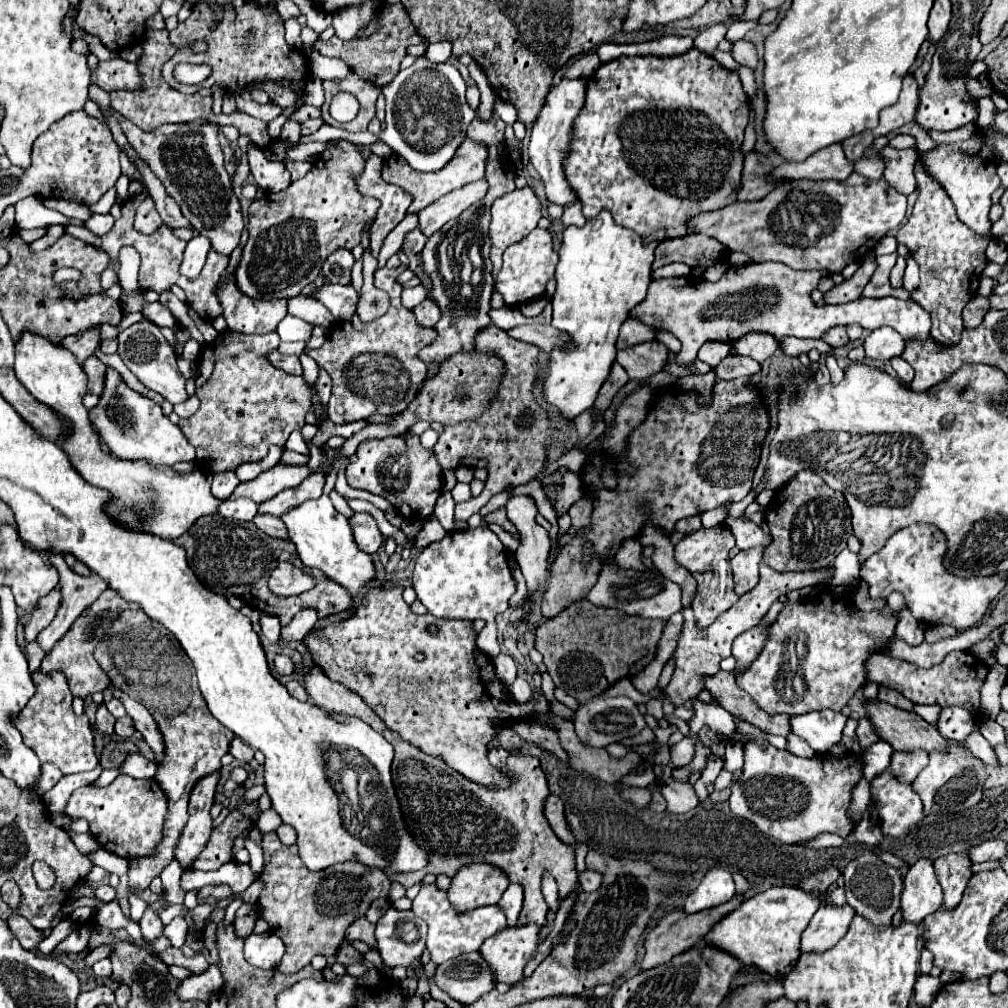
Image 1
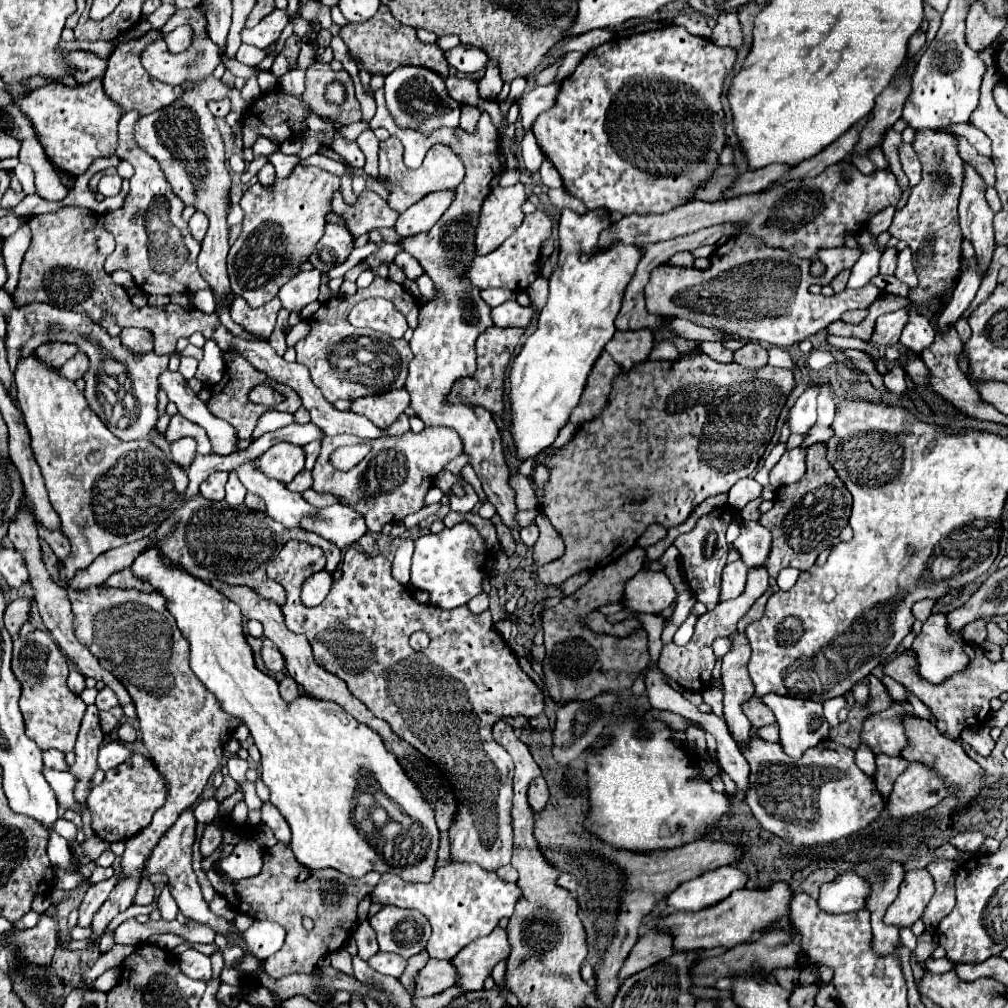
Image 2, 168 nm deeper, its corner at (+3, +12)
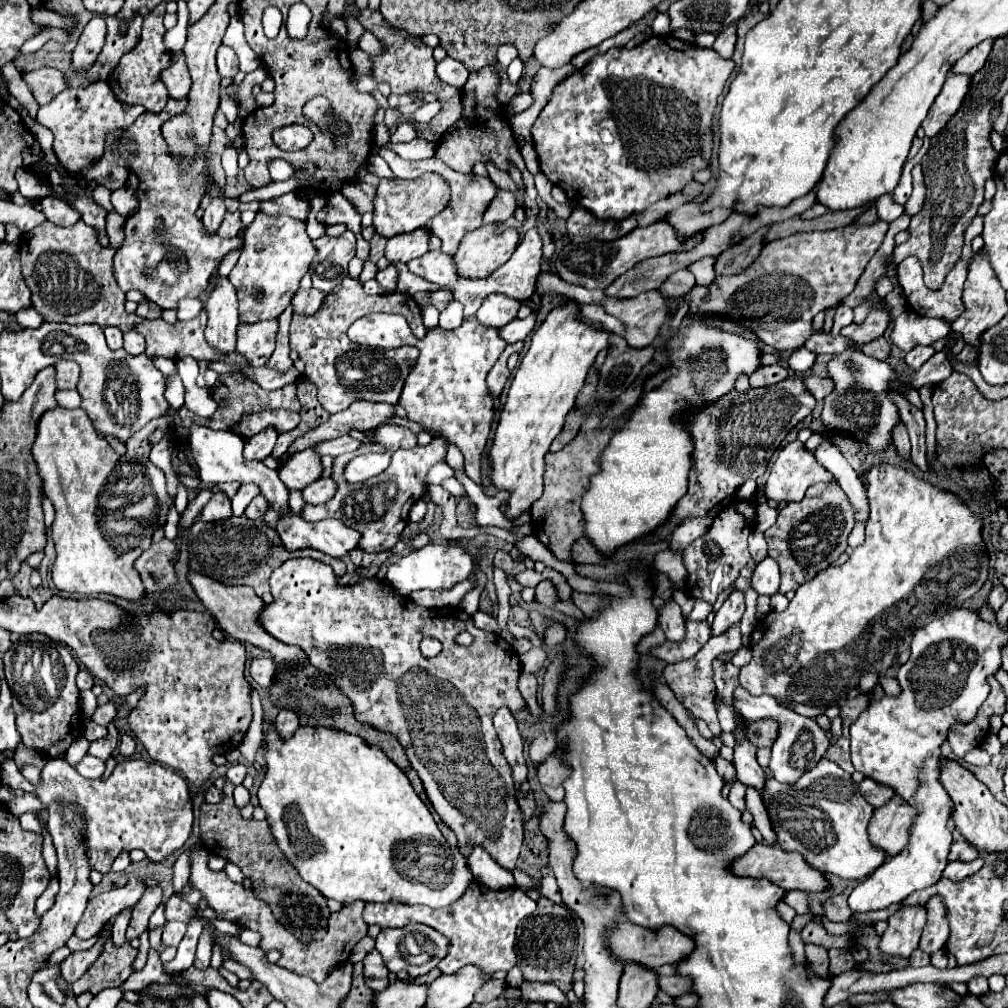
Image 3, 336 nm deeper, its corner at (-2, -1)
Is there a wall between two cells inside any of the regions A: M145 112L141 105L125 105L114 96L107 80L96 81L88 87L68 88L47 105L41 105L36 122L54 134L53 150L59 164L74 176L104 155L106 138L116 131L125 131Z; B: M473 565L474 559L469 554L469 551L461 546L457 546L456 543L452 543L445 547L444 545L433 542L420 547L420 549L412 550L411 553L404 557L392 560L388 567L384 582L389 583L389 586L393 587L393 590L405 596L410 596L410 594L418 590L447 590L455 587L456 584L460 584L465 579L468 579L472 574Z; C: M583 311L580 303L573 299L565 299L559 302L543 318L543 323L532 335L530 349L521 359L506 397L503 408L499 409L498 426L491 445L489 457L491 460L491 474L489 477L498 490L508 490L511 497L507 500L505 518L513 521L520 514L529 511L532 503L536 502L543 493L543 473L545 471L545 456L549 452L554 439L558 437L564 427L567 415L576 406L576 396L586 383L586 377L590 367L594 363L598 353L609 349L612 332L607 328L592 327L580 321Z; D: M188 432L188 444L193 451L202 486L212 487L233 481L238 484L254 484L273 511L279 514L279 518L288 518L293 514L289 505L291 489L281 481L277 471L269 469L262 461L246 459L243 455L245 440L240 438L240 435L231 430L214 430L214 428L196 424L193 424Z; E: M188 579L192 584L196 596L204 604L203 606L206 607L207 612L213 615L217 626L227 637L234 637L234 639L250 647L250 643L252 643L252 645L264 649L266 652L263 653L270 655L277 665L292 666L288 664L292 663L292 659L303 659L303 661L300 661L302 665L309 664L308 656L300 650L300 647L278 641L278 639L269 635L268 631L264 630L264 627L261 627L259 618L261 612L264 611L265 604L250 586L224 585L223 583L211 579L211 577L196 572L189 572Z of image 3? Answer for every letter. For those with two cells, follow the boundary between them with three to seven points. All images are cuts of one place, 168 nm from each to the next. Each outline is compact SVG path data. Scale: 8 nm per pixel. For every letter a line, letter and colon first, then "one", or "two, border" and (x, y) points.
A: one
B: one
C: one
D: one
E: one

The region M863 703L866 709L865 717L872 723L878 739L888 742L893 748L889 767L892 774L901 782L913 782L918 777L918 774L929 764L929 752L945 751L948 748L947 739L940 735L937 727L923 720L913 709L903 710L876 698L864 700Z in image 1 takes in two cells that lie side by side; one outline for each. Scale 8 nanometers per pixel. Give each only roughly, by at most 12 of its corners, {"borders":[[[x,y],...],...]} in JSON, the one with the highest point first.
{"borders":[[[864,700],[865,717],[893,751],[945,751],[947,739],[913,709]],[[924,749],[893,751],[889,767],[913,782],[929,764]]]}

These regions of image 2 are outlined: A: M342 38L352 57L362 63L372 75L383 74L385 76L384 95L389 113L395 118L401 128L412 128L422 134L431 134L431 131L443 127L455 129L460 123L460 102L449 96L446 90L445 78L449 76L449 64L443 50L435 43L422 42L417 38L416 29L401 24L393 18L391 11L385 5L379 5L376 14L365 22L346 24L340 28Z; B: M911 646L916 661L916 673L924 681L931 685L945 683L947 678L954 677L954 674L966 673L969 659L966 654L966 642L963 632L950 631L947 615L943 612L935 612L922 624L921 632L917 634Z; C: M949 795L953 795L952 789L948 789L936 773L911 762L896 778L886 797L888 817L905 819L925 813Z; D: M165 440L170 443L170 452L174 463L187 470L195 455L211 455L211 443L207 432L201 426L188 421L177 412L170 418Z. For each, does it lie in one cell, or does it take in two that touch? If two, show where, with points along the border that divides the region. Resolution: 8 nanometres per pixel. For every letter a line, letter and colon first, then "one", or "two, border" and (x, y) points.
A: two, border (385, 77), (393, 69), (400, 66), (421, 65), (436, 72), (444, 79)
B: one
C: one
D: two, border (170, 444), (180, 437), (188, 436), (194, 440), (198, 452)

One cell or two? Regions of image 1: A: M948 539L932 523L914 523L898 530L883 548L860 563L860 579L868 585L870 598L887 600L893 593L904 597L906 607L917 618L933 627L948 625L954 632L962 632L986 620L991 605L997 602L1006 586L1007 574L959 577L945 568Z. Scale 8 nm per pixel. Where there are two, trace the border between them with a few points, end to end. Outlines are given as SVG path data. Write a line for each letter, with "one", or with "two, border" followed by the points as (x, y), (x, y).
A: one

